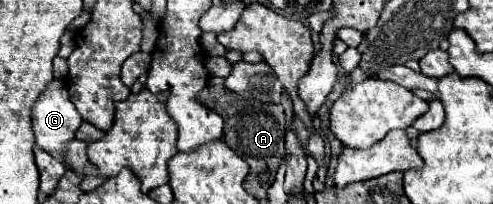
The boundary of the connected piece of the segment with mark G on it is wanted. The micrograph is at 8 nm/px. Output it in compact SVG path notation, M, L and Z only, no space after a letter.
M60 79L48 83L32 107L32 127L36 143L50 155L64 157L64 147L74 139L82 117L76 111L66 85Z

